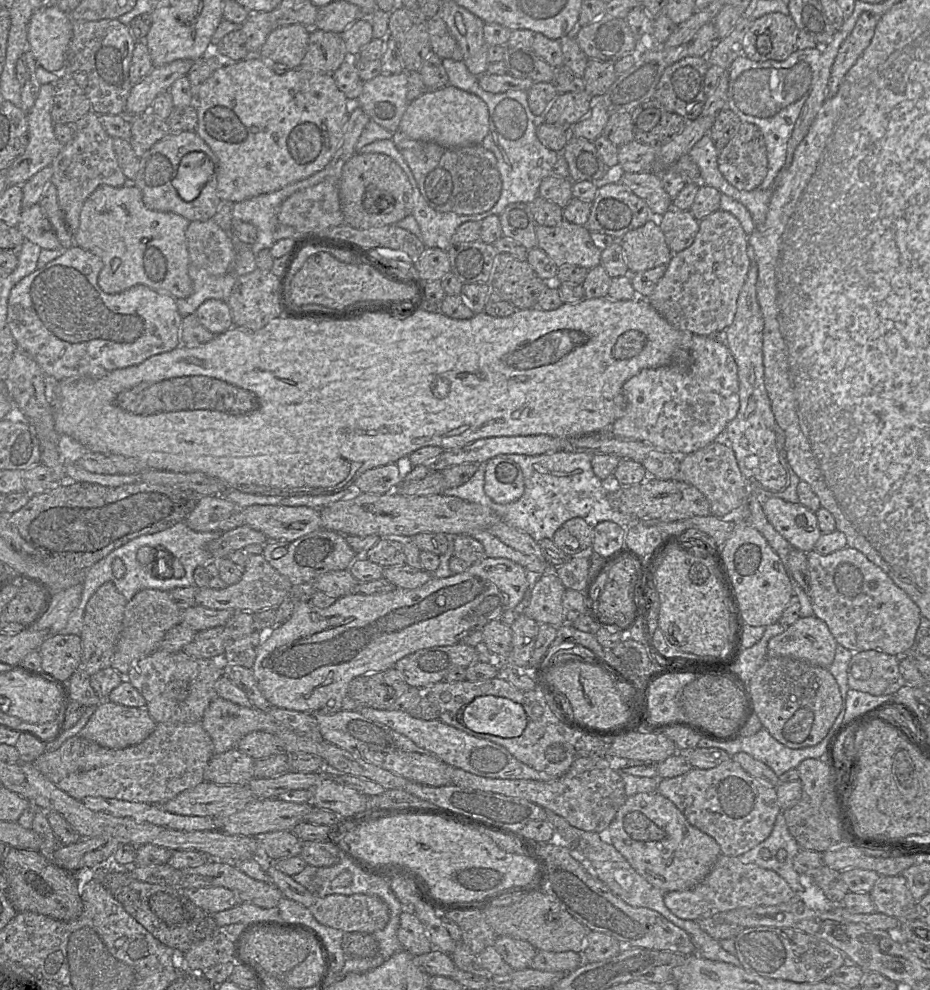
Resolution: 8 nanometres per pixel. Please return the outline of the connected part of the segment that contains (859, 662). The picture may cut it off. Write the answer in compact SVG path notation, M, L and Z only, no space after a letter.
M875 650L853 654L847 682L850 689L874 696L894 695L906 685L899 670L899 657Z

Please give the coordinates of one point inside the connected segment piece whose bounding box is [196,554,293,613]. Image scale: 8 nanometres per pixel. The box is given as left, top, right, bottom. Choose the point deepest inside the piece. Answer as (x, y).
(261, 586)

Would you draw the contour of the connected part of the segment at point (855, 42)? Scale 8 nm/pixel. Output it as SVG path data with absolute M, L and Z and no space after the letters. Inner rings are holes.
M863 12L849 34L840 45L833 63L828 83L828 97L833 97L849 69L855 64L873 37L879 17Z

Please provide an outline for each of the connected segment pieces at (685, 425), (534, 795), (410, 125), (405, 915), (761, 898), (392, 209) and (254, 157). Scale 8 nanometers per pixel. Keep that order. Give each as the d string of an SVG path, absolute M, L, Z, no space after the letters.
M690 335L690 364L686 367L680 367L676 365L666 365L657 368L648 368L640 371L637 375L630 378L623 385L623 394L626 399L626 409L624 414L618 418L607 430L600 433L610 433L613 437L619 439L629 439L634 441L641 441L648 443L656 448L661 448L665 452L671 452L672 454L687 455L695 452L708 444L714 442L721 433L724 432L727 425L732 421L738 413L740 401L739 401L739 382L737 375L737 364L732 356L727 345L718 341L714 337L704 337L701 335Z
M577 757L564 775L549 781L486 778L454 767L451 784L525 799L553 811L573 827L596 833L608 828L628 798L620 774L610 767L604 757Z
M447 85L427 90L410 101L400 121L399 131L414 140L431 141L448 148L480 145L489 132L487 104L478 96Z
M404 910L400 914L397 937L402 949L412 956L424 955L434 949L424 925L411 911Z
M721 854L702 882L687 891L665 893L664 903L678 918L697 921L703 917L740 908L776 906L796 897L789 884L776 872L755 864L745 864L738 857Z
M356 152L344 164L339 198L343 222L356 229L394 225L413 211L413 190L407 175L395 160L383 153Z
M259 55L241 61L224 60L225 65L198 89L194 101L198 115L196 132L218 159L217 195L222 202L237 203L277 191L324 169L342 141L353 104L338 88L333 74L302 68L277 74Z

